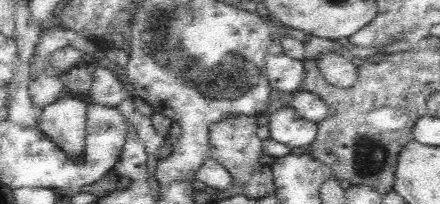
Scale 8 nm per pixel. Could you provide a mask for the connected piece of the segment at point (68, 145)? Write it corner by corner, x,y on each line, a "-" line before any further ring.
66,92
44,106
37,120
38,127
73,162
85,153
87,106
86,97

